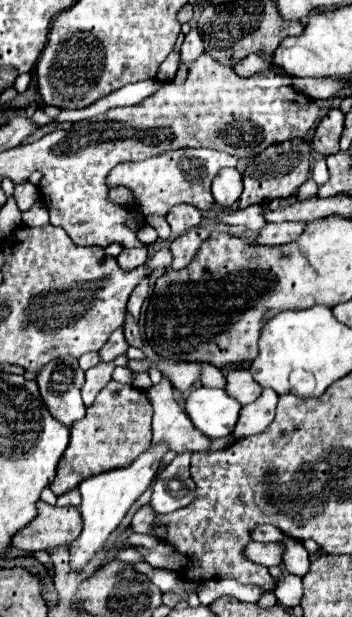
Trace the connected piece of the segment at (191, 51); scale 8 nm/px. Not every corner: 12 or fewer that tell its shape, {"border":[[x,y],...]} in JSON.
{"border":[[196,28],[182,42],[180,62],[190,68],[202,52]]}

